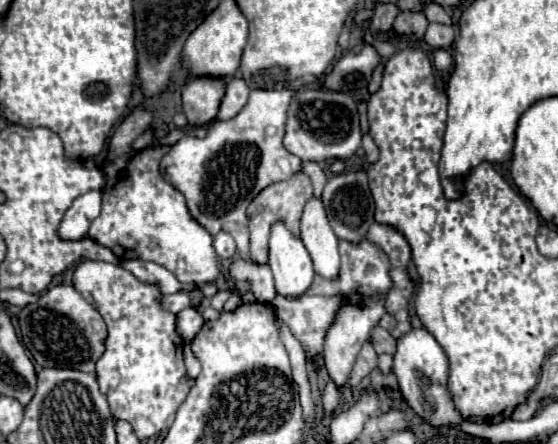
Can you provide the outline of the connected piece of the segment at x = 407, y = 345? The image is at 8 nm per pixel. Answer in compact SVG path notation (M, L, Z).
M412 328L408 334L404 334L398 340L398 348L394 354L392 372L398 378L400 392L408 406L430 426L460 426L462 416L456 410L452 396L448 394L448 358L442 350L442 346L436 342L436 338L426 332L424 328L416 330Z

